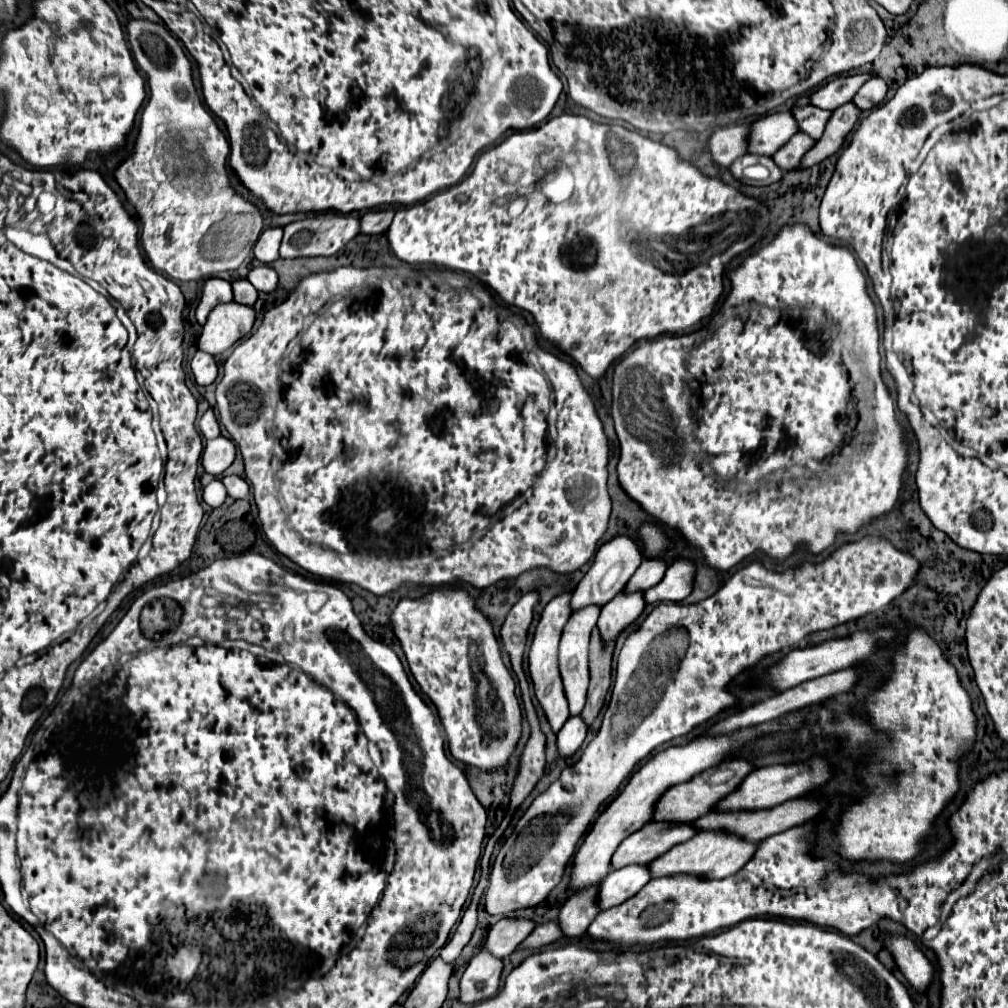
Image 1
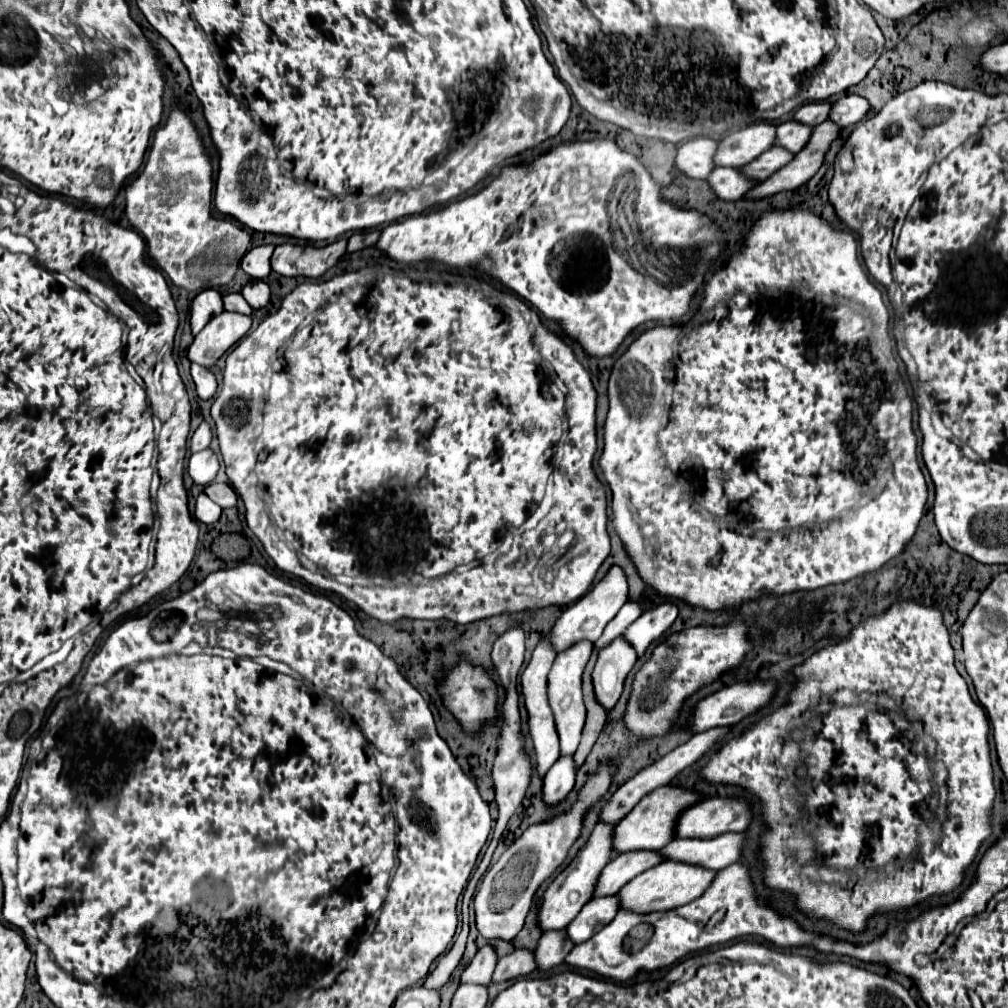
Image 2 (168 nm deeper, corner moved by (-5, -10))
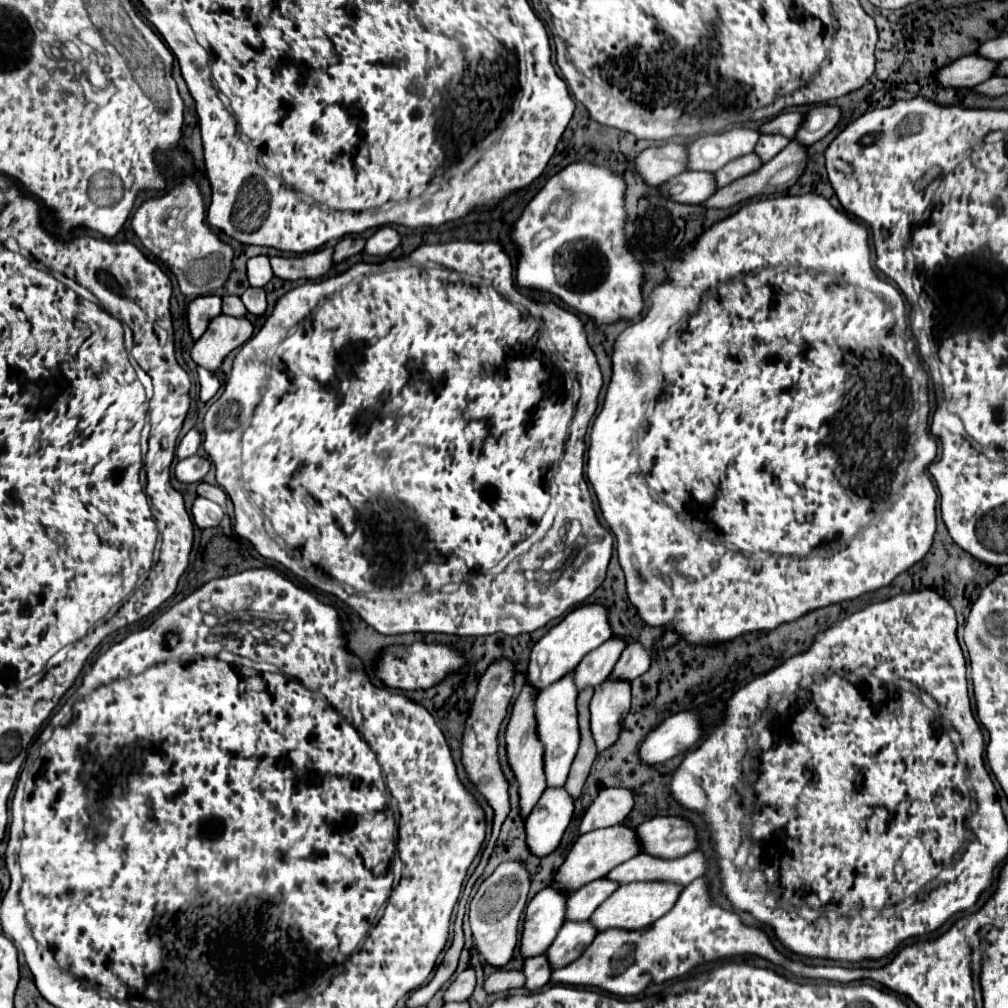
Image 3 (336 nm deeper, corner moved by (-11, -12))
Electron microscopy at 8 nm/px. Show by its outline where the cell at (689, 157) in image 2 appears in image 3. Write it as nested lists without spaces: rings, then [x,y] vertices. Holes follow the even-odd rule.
[[[668,143],[664,147],[652,147],[636,157],[636,171],[650,185],[664,185],[668,179],[686,171],[688,149],[686,145]]]

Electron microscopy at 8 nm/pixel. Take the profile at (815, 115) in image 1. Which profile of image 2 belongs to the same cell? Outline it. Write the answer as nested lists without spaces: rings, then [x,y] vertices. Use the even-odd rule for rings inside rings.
[[[786,121],[786,123],[776,125],[776,143],[774,145],[784,147],[790,153],[798,153],[810,139],[810,133],[812,133],[812,127],[800,125],[796,121]]]

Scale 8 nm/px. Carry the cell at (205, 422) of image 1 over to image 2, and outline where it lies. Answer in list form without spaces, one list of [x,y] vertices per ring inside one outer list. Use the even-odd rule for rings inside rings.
[[[200,423],[200,427],[192,433],[190,441],[188,441],[188,449],[190,451],[202,451],[210,445],[212,441],[212,431],[210,431],[210,425],[208,423]]]

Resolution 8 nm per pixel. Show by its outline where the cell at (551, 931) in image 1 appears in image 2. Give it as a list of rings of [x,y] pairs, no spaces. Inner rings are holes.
[[[516,949],[514,953],[498,959],[498,965],[492,973],[492,983],[502,983],[518,977],[526,977],[530,971],[534,971],[534,955],[526,949]]]

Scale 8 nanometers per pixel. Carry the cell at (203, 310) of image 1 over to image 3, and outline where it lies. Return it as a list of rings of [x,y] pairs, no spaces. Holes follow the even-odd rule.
[[[204,295],[196,297],[188,305],[188,327],[194,339],[200,339],[206,331],[210,319],[220,315],[220,297],[218,295]]]

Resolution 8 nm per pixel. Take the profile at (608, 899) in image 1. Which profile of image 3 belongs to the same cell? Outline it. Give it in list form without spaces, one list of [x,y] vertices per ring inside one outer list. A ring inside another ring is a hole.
[[[566,921],[560,929],[556,941],[548,949],[548,959],[552,963],[552,969],[560,969],[568,963],[572,963],[576,957],[584,953],[584,949],[594,941],[596,927],[590,921]]]

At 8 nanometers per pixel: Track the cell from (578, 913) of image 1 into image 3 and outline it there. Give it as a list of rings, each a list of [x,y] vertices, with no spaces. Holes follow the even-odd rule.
[[[536,955],[536,957],[526,959],[522,971],[526,975],[524,987],[528,991],[538,991],[538,989],[546,987],[550,983],[550,977],[552,977],[552,967],[550,967],[550,961],[546,955]]]

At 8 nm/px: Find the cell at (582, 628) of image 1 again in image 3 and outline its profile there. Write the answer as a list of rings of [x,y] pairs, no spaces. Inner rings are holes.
[[[574,671],[564,675],[562,679],[550,683],[544,691],[540,691],[536,699],[536,721],[540,731],[540,741],[544,743],[544,767],[548,787],[564,785],[570,773],[570,765],[578,753],[580,745],[580,729],[578,729],[578,687],[574,683]]]

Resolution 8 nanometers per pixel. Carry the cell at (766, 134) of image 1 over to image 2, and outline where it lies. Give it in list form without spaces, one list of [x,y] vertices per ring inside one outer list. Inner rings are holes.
[[[754,123],[740,131],[728,133],[718,141],[714,163],[718,167],[740,167],[754,161],[762,151],[774,145],[774,125]]]

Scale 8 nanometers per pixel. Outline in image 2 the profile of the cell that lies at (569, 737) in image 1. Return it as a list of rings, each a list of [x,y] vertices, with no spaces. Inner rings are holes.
[[[560,757],[554,767],[544,777],[542,785],[542,801],[548,807],[558,805],[568,797],[568,793],[574,787],[574,777],[576,777],[576,767],[572,757]]]

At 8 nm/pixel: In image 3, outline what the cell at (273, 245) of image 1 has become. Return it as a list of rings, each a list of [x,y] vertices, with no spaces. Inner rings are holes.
[[[258,255],[248,261],[248,281],[252,287],[264,287],[272,277],[274,273],[266,255]]]

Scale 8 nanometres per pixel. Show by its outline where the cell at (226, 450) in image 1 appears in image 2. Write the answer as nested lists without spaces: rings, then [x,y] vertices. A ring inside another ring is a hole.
[[[210,449],[192,453],[192,455],[188,457],[188,463],[186,463],[188,475],[190,475],[192,481],[198,483],[198,485],[208,485],[208,483],[212,483],[214,477],[216,477],[216,473],[218,473],[218,469],[220,469],[218,457],[216,457]]]

